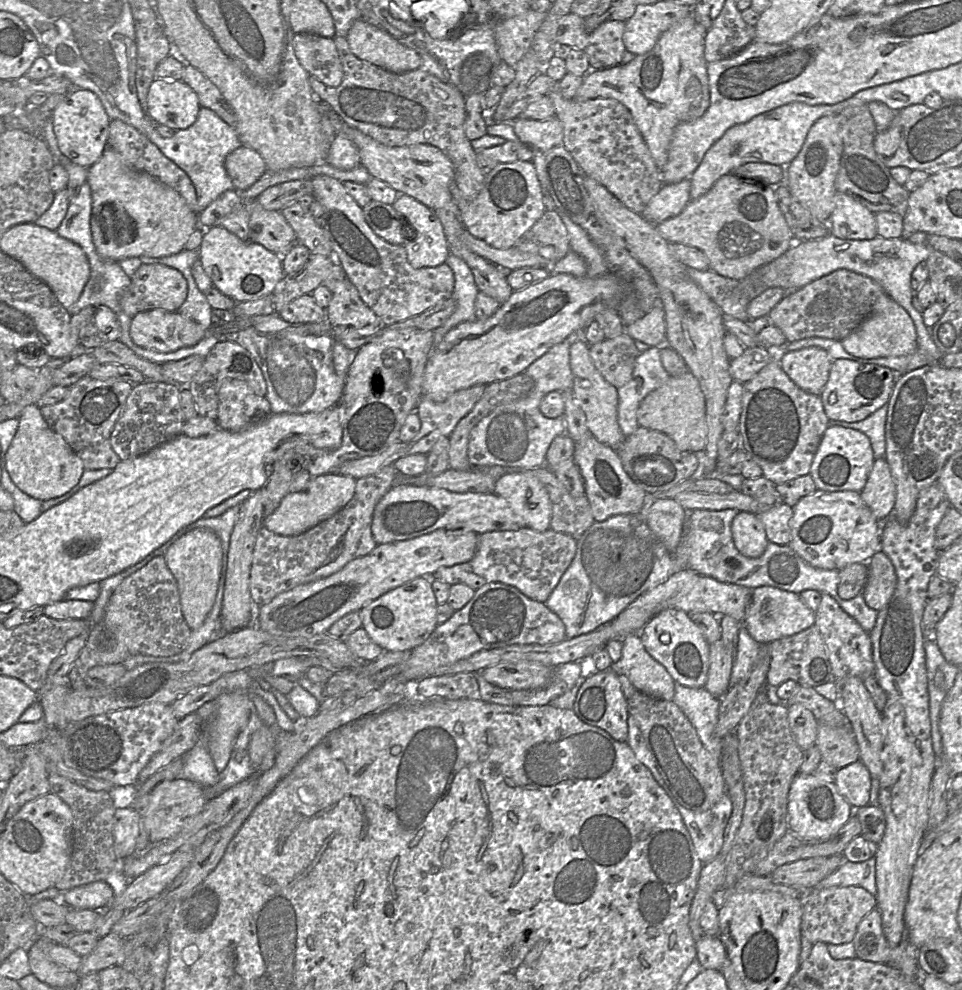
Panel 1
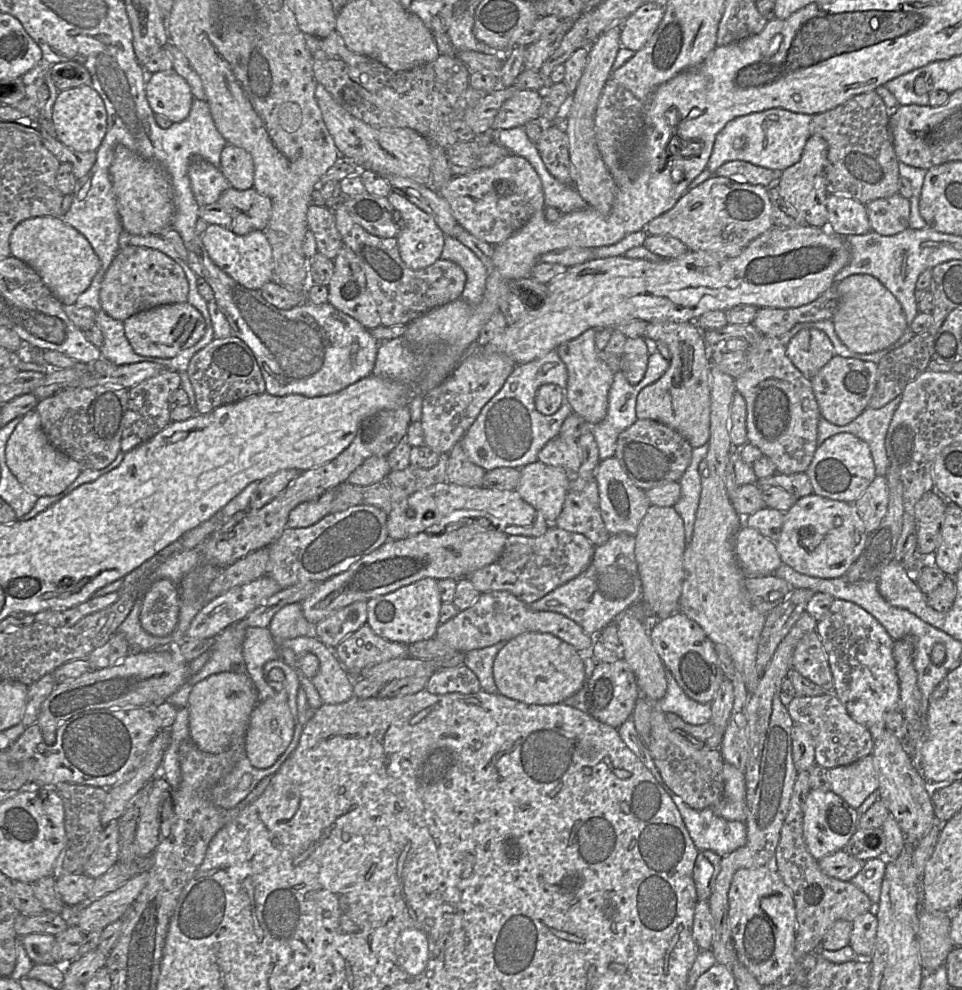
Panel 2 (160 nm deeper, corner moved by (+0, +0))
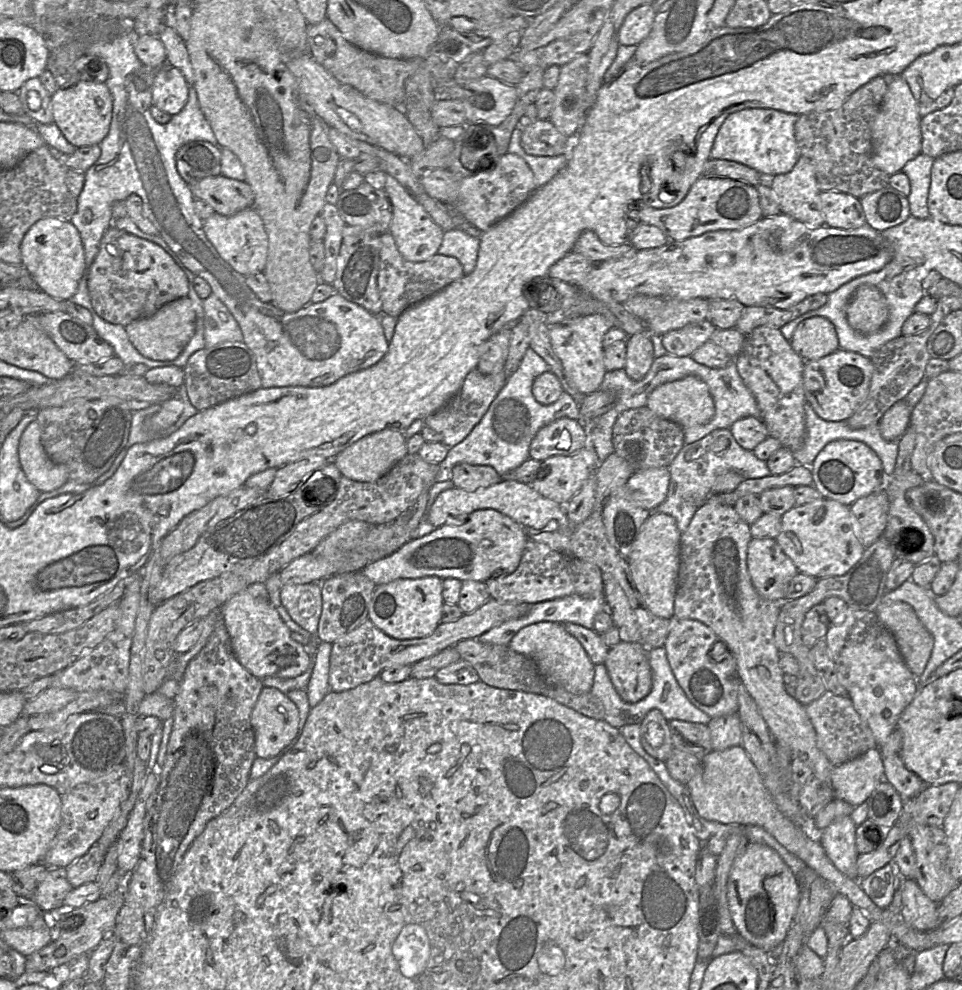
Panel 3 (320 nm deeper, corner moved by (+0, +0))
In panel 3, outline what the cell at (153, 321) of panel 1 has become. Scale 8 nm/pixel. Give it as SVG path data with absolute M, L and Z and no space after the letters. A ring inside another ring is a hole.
M188 296L168 302L153 315L133 320L124 326L129 340L144 357L156 361L171 361L183 351L195 332L196 314Z

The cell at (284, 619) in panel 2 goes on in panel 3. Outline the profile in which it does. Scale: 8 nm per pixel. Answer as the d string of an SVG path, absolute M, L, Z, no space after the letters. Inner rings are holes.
M321 583L283 585L280 600L293 621L315 636L322 613Z

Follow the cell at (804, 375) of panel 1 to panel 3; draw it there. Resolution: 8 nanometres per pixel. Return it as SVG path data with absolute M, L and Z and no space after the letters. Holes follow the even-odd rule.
M821 316L802 321L794 331L790 343L804 361L818 360L839 349L834 325Z

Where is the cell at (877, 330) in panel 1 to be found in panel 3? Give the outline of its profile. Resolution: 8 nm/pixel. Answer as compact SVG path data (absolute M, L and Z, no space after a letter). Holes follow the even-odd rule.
M873 285L857 288L846 307L849 325L858 333L869 335L880 331L889 318L889 307L883 293Z

